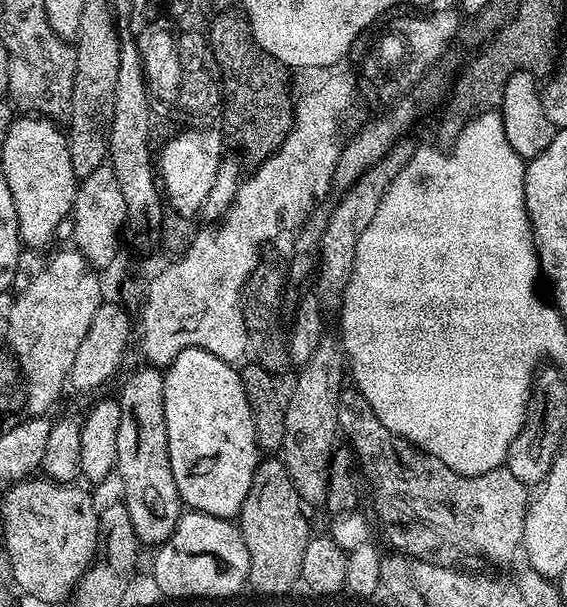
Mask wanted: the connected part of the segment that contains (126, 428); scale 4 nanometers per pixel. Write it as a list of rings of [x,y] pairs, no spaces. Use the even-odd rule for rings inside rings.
[[[148,364],[142,365],[142,370],[129,374],[121,386],[121,394],[116,400],[121,406],[119,412],[119,440],[115,440],[117,464],[116,477],[121,477],[121,490],[123,501],[127,508],[127,516],[131,516],[131,528],[135,528],[138,543],[145,542],[149,548],[160,547],[162,542],[168,540],[177,531],[177,522],[183,513],[181,493],[175,484],[175,476],[171,472],[169,459],[169,445],[167,444],[167,416],[165,415],[165,376],[160,369]]]

